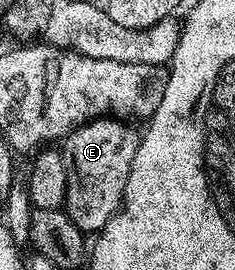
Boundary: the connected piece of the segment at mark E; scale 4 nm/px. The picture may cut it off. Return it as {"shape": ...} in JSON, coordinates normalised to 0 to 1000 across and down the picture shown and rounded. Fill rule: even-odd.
{"shape":[[[511,430],[391,437],[264,515],[264,567],[289,641],[264,774],[289,811],[332,830],[332,844],[374,874],[421,870],[528,756],[536,681],[553,667],[570,563],[587,563],[596,496],[523,444]]]}

